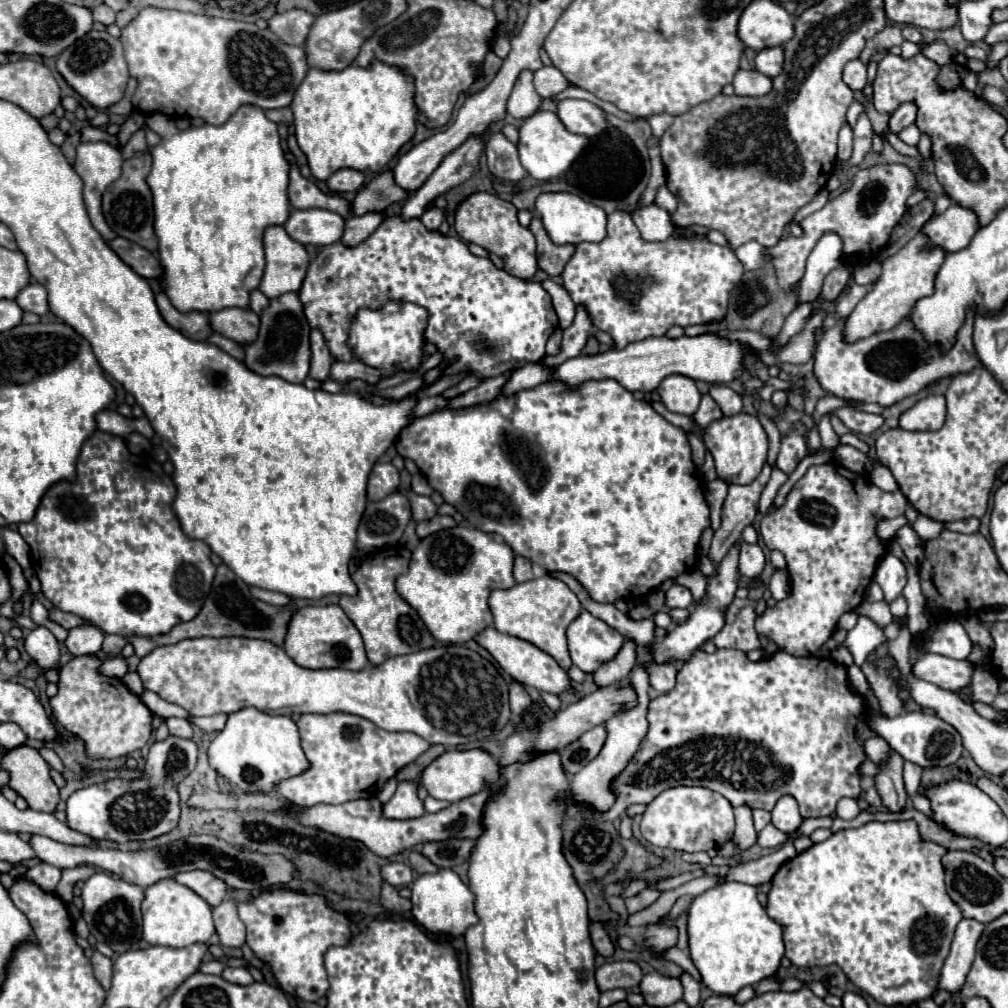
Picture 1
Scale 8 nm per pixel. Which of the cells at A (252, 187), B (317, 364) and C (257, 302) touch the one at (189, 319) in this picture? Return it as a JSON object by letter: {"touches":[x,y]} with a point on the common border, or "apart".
{"A":{"touches":[179,308]},"B":"apart","C":"apart"}

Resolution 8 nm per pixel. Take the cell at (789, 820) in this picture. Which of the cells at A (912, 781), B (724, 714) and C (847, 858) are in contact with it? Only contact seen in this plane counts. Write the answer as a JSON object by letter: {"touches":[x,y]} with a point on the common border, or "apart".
{"A":"apart","B":{"touches":[794,799]},"C":"apart"}

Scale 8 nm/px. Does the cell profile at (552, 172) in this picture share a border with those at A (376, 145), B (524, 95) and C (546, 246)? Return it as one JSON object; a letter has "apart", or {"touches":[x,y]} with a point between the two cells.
{"A":"apart","B":{"touches":[533,115]},"C":"apart"}

